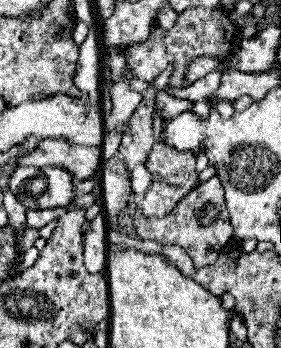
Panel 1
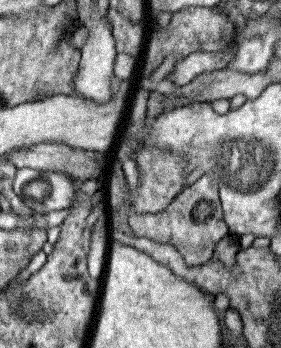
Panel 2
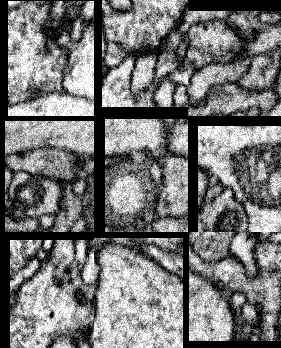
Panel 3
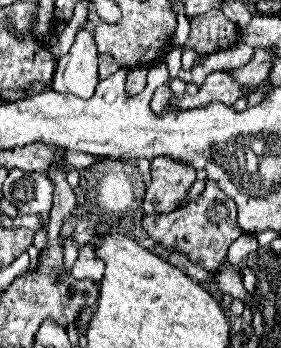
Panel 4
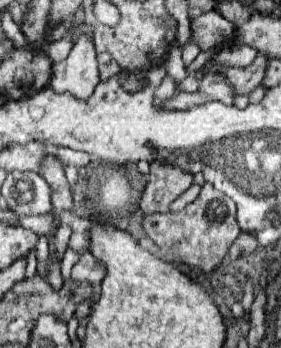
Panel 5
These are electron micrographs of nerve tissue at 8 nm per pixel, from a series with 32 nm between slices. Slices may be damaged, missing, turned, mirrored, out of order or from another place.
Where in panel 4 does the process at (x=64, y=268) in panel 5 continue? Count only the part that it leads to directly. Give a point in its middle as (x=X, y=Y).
(x=71, y=253)

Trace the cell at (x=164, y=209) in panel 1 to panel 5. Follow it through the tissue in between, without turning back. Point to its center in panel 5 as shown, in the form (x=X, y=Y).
(x=168, y=183)

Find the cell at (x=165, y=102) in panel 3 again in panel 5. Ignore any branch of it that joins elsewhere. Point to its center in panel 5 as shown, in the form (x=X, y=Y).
(x=165, y=91)

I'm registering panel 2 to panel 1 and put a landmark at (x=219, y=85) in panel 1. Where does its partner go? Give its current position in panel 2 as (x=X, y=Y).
(x=215, y=82)

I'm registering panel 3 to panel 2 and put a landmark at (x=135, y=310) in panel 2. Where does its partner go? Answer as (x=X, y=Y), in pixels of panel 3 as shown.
(x=147, y=317)

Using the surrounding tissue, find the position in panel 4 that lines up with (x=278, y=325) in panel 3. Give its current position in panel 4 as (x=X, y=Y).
(x=277, y=333)

